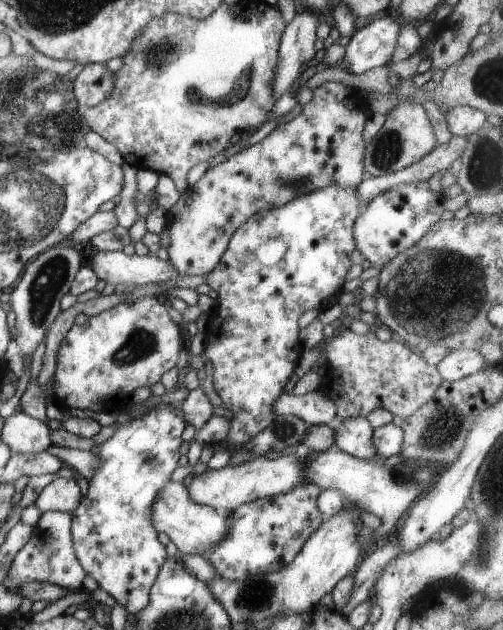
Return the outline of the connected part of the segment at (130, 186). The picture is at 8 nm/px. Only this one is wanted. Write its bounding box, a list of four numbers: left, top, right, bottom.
[113,161,136,228]

